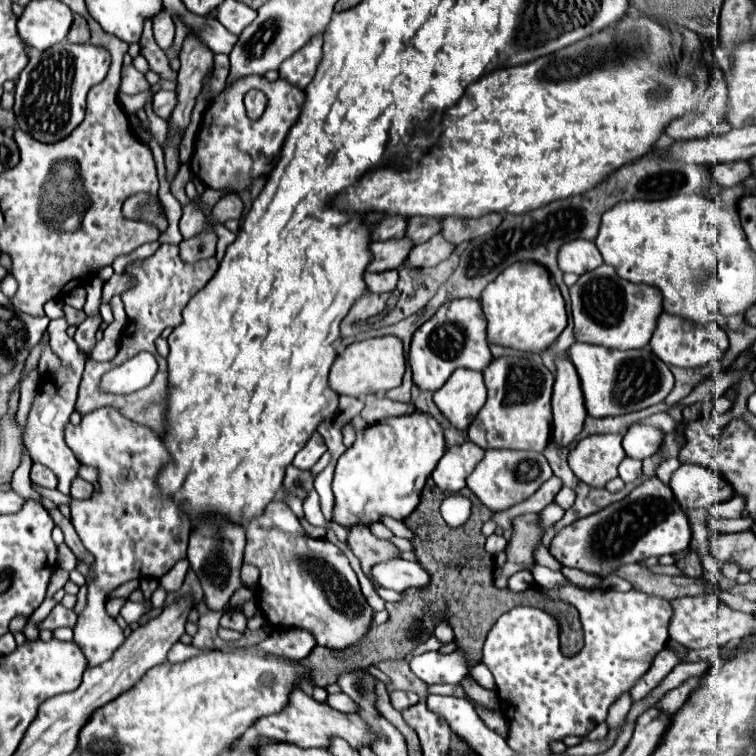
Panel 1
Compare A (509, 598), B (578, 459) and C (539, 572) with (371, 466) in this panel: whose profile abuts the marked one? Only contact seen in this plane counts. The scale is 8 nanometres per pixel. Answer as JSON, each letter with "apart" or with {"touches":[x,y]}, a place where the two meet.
{"A":{"touches":[419,499]},"B":"apart","C":"apart"}

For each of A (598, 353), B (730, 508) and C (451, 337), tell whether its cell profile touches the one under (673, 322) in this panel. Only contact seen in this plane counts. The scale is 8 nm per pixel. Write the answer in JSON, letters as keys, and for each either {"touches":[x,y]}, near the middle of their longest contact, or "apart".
{"A":{"touches":[658,356]},"B":"apart","C":"apart"}

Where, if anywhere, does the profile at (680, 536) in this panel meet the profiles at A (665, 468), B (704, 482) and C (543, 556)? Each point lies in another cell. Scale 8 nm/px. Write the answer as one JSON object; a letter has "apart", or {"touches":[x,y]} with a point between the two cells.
{"A":{"touches":[660,480]},"B":{"touches":[674,497]},"C":{"touches":[555,557]}}

